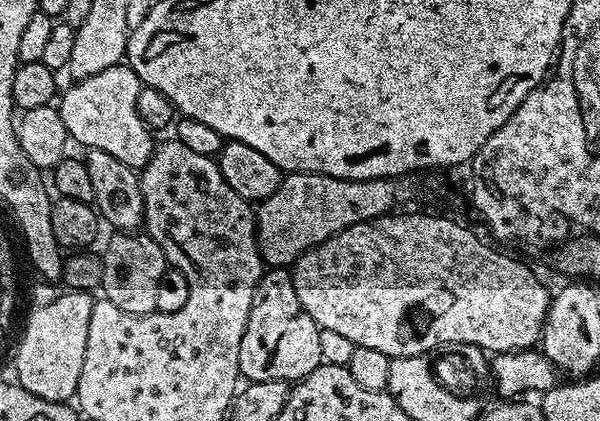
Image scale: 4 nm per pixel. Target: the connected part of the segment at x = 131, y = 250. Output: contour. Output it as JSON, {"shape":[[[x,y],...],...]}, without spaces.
{"shape":[[[116,232],[105,244],[100,254],[102,280],[100,290],[103,297],[114,308],[131,314],[155,314],[158,283],[166,268],[166,250],[146,232]]]}

